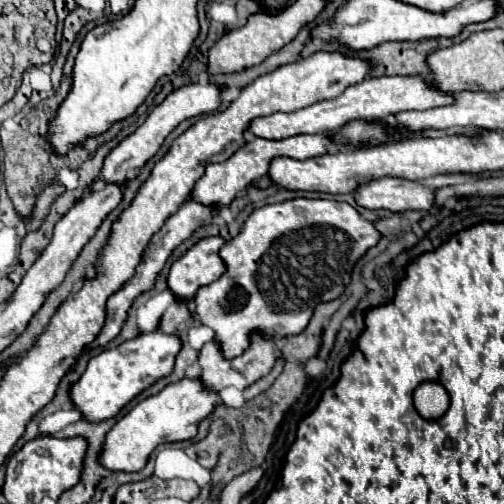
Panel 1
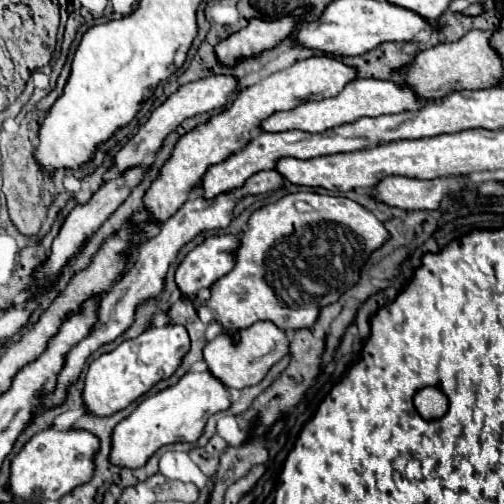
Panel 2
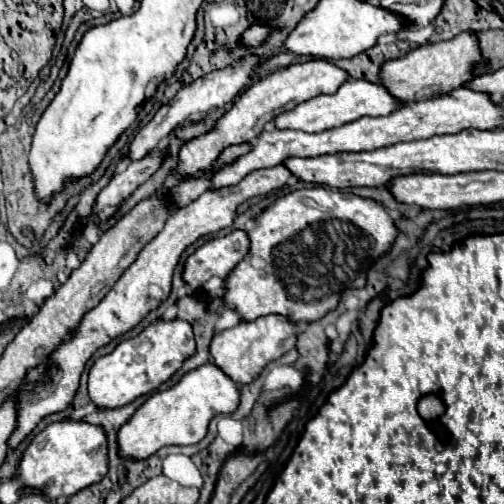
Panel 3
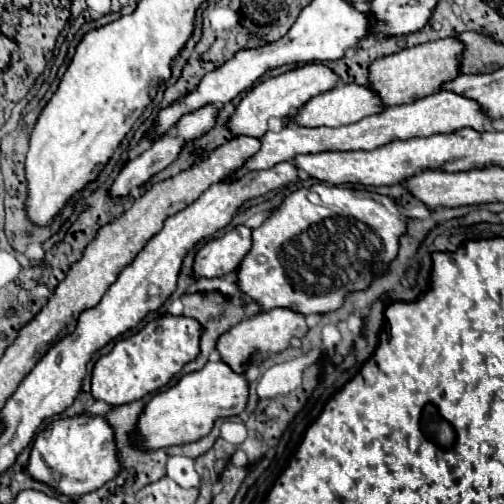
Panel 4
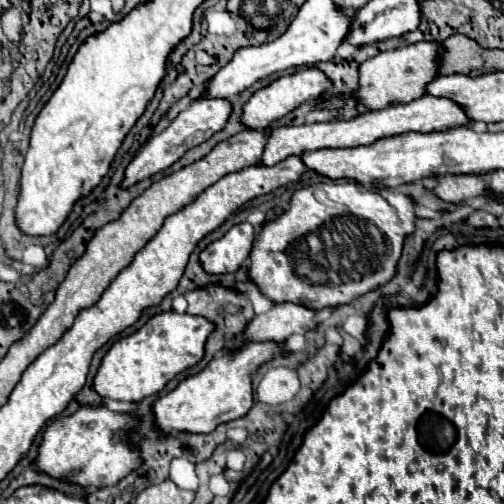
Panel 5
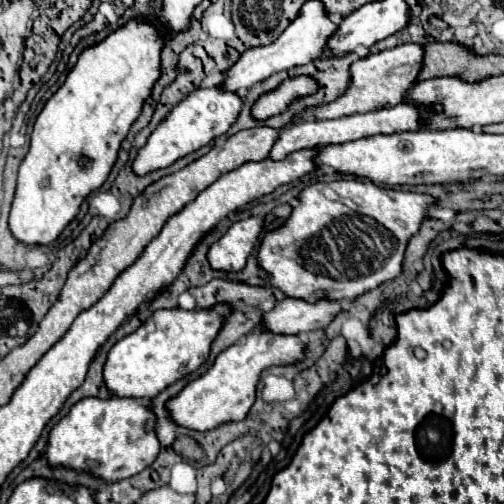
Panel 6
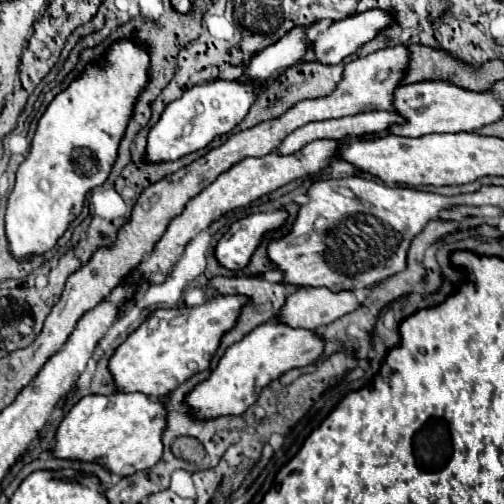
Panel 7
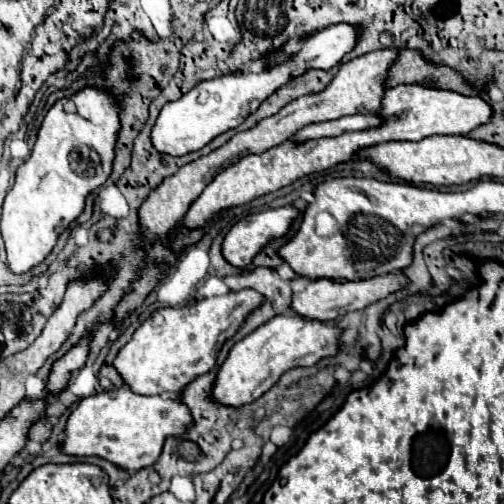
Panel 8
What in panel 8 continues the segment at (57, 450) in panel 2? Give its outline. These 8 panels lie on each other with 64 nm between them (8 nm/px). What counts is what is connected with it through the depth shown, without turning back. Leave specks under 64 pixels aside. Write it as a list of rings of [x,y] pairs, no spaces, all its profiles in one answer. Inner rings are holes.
[[[122,386],[116,390],[82,398],[78,402],[78,406],[68,416],[60,450],[62,454],[70,454],[70,456],[100,456],[112,464],[120,464],[120,468],[128,468],[128,472],[136,472],[156,464],[156,460],[162,454],[164,440],[168,436],[182,436],[184,430],[190,426],[190,422],[192,416],[180,400],[162,398],[162,396],[142,396],[142,394],[134,394],[128,386]]]

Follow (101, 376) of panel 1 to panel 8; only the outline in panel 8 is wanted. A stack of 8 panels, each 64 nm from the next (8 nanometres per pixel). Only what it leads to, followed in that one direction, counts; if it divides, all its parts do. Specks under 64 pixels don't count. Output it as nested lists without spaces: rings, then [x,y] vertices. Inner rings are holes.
[[[240,290],[176,308],[160,308],[146,318],[130,342],[120,348],[114,358],[114,368],[136,394],[176,396],[196,376],[214,368],[222,344],[236,334],[246,316],[262,302],[264,298],[256,290]]]

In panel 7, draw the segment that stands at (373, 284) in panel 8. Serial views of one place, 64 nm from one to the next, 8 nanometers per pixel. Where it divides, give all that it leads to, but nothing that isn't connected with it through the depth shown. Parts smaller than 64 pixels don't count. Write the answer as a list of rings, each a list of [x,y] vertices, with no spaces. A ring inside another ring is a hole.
[[[300,288],[292,292],[284,308],[280,308],[280,316],[276,316],[282,324],[292,324],[292,328],[308,328],[318,330],[336,318],[352,312],[360,304],[358,292],[330,292],[328,288]]]

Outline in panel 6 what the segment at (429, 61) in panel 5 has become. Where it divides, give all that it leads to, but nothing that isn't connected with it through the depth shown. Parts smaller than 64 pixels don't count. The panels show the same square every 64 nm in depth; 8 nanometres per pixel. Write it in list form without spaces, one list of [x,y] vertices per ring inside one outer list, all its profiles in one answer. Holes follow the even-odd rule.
[[[400,44],[396,48],[360,58],[350,68],[352,82],[350,82],[346,94],[340,96],[336,102],[312,108],[310,112],[314,112],[322,120],[328,120],[328,118],[340,118],[340,116],[358,114],[358,112],[390,108],[390,106],[404,102],[404,92],[408,92],[408,88],[412,88],[412,84],[418,84],[416,72],[420,72],[420,56],[424,56],[424,52],[420,52],[420,48],[424,48],[424,46],[422,44]]]

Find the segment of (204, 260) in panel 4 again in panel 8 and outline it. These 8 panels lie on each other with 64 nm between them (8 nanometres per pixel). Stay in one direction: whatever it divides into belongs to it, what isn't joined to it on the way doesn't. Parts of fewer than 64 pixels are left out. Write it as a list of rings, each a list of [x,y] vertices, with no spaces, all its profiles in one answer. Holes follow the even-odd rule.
[[[282,206],[238,220],[224,236],[222,256],[228,264],[236,268],[246,268],[268,240],[280,238],[288,232],[296,216],[296,208]]]

